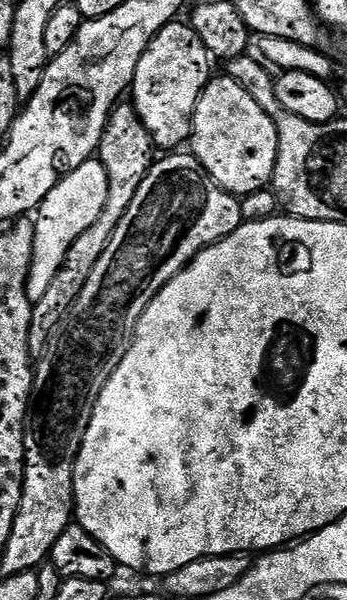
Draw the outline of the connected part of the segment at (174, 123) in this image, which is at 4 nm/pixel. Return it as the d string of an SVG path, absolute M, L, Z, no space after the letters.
M172 22L158 32L149 42L145 54L141 54L141 62L137 62L135 77L129 89L130 103L134 104L141 122L145 122L145 130L149 132L149 138L156 149L179 150L191 139L191 127L197 110L197 102L205 90L205 86L213 79L211 64L213 58L205 50L205 42L197 38L197 34L191 29L190 23Z

